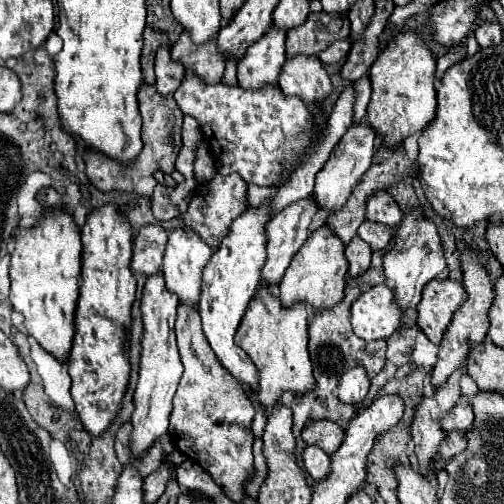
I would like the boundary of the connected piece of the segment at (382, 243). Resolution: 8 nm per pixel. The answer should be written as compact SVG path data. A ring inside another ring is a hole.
M368 219L358 229L358 235L372 247L372 251L388 247L390 241L392 241L392 233L394 233L392 227L382 225L382 223L374 223L374 221L368 221Z

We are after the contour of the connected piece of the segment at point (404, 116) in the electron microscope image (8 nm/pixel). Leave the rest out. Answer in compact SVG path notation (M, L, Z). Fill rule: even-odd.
M402 31L380 51L370 67L372 97L368 103L366 119L382 135L386 145L398 145L414 131L422 131L436 113L434 89L436 59L418 31Z

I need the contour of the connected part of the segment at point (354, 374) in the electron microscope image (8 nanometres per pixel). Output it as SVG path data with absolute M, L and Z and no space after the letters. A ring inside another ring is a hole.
M352 367L338 379L338 399L344 403L356 405L358 401L364 401L370 387L370 379L366 375L364 367Z

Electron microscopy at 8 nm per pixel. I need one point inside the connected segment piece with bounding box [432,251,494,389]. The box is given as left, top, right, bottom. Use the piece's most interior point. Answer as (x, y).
(470, 324)

